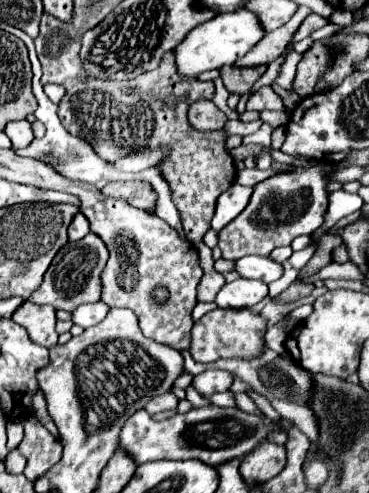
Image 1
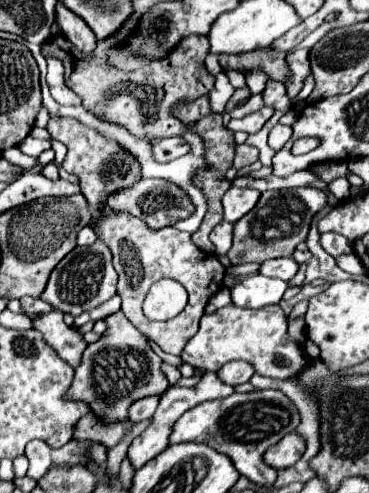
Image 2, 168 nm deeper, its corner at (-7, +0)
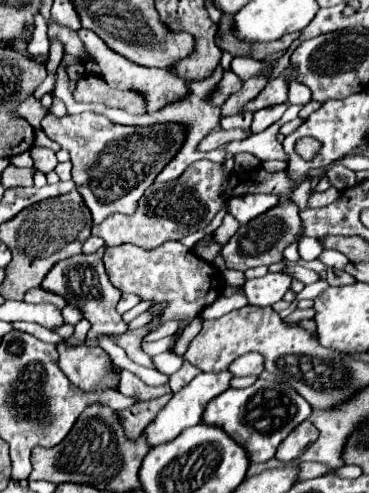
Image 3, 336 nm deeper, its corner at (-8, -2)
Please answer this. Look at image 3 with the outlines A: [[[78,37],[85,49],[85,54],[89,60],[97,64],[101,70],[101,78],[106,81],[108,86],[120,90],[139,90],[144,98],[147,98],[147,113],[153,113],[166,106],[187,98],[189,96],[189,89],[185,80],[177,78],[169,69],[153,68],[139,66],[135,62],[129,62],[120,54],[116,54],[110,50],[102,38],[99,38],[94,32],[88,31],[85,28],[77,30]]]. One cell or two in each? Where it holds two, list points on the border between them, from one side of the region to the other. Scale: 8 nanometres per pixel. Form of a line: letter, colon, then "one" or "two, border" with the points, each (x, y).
A: one

